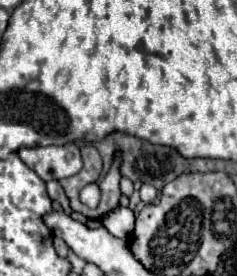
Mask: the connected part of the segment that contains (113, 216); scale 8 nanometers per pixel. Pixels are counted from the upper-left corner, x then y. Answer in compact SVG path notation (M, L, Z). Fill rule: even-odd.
M118 206L102 218L102 224L112 235L128 239L134 230L135 214L128 207Z

